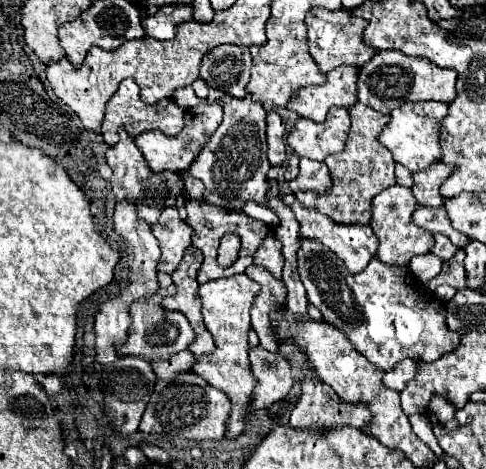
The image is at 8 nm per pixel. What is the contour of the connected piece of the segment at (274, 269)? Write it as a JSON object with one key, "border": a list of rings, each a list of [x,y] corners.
{"border":[[[270,233],[270,237],[266,237],[266,241],[254,253],[254,263],[260,265],[260,267],[266,267],[278,279],[282,275],[282,265],[284,265],[284,259],[282,259],[280,249],[282,249],[280,241],[276,241],[274,235]]]}

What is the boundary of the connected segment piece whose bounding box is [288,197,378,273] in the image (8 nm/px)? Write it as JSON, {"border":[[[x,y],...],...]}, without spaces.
{"border":[[[290,197],[288,201],[288,207],[294,211],[298,223],[300,223],[300,235],[302,237],[308,237],[308,239],[318,239],[320,243],[328,245],[346,265],[346,269],[350,273],[360,273],[366,269],[366,265],[370,263],[370,259],[376,255],[376,249],[378,249],[378,239],[374,237],[372,229],[368,225],[338,225],[334,221],[330,221],[330,217],[322,215],[322,213],[316,213],[316,211],[310,211],[310,209],[304,209],[300,205],[298,199]]]}

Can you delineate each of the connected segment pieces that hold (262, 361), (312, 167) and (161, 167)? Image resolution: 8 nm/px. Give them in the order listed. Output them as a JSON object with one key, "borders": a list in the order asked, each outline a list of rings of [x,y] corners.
{"borders":[[[[262,347],[250,349],[252,373],[258,379],[258,385],[252,393],[252,409],[262,409],[280,401],[288,395],[292,387],[292,371],[288,361],[280,353],[268,353]]],[[[300,157],[300,173],[288,185],[290,185],[292,193],[314,191],[318,195],[326,195],[332,189],[332,177],[324,163],[312,161],[308,157]]],[[[218,103],[214,105],[198,105],[198,107],[192,107],[186,111],[184,115],[184,129],[174,135],[174,137],[168,137],[160,131],[148,131],[148,133],[142,133],[136,141],[138,149],[142,151],[148,167],[152,171],[186,171],[190,169],[190,165],[194,163],[194,157],[198,157],[198,153],[202,151],[202,147],[208,143],[208,139],[214,135],[214,131],[218,129],[220,121],[222,121],[222,107]]]]}

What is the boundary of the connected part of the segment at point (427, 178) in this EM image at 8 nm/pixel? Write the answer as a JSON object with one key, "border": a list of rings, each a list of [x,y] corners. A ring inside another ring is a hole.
{"border":[[[438,163],[432,165],[426,171],[418,171],[414,175],[414,187],[412,193],[416,197],[416,201],[420,205],[430,205],[430,207],[438,207],[444,205],[444,197],[440,195],[440,185],[452,175],[452,167]]]}

